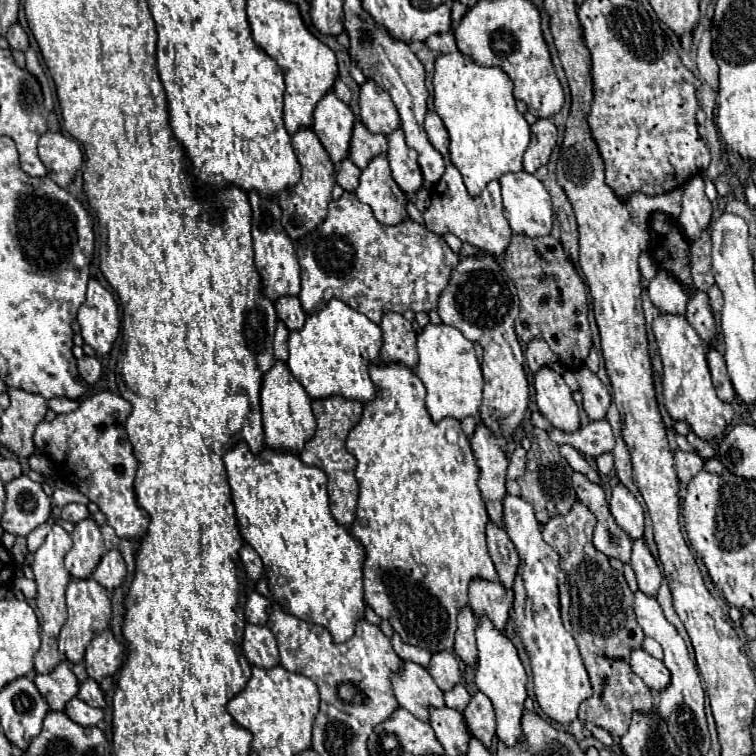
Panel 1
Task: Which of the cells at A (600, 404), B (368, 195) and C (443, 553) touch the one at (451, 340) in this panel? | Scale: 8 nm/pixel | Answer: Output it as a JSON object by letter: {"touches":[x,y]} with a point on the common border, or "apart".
{"A":"apart","B":"apart","C":{"touches":[428,410]}}

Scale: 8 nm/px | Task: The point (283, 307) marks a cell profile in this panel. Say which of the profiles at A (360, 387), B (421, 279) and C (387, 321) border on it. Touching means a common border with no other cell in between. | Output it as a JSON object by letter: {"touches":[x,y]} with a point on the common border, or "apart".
{"A":{"touches":[302,326]},"B":{"touches":[301,305]},"C":"apart"}

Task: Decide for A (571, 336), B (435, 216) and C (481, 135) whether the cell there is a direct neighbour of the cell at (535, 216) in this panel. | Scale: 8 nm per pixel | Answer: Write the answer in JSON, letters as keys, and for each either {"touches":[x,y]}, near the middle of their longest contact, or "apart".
{"A":{"touches":[530,236]},"B":{"touches":[503,208]},"C":{"touches":[508,172]}}

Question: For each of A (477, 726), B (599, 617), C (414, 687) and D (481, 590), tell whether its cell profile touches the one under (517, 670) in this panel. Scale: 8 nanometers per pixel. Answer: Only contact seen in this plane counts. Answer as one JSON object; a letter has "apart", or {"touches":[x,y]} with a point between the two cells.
{"A":{"touches":[493,710]},"B":"apart","C":"apart","D":{"touches":[493,622]}}

